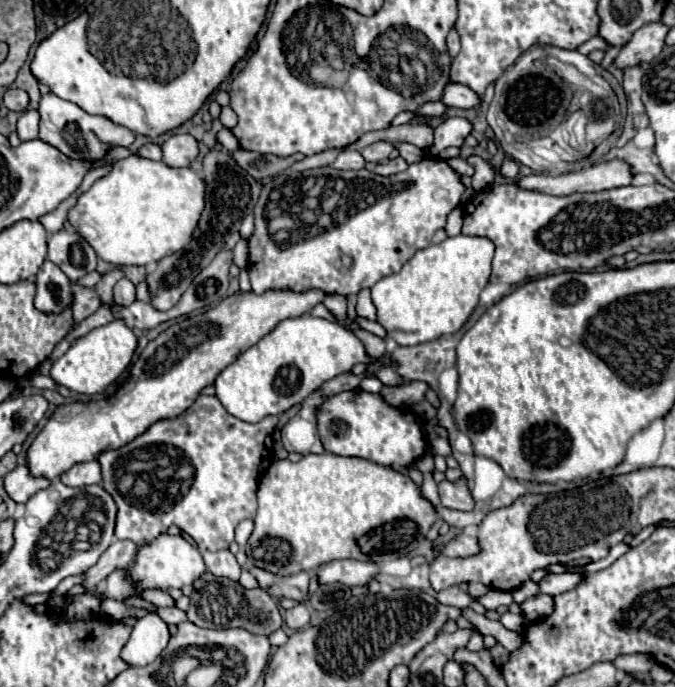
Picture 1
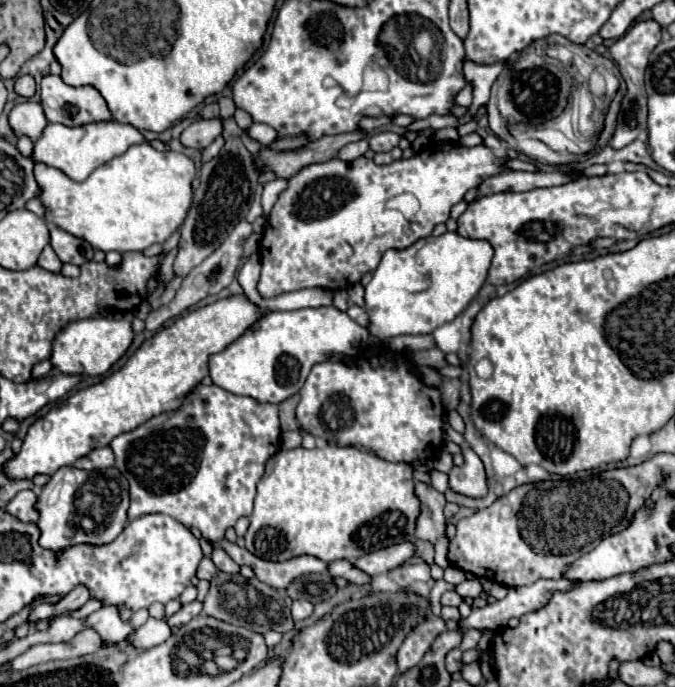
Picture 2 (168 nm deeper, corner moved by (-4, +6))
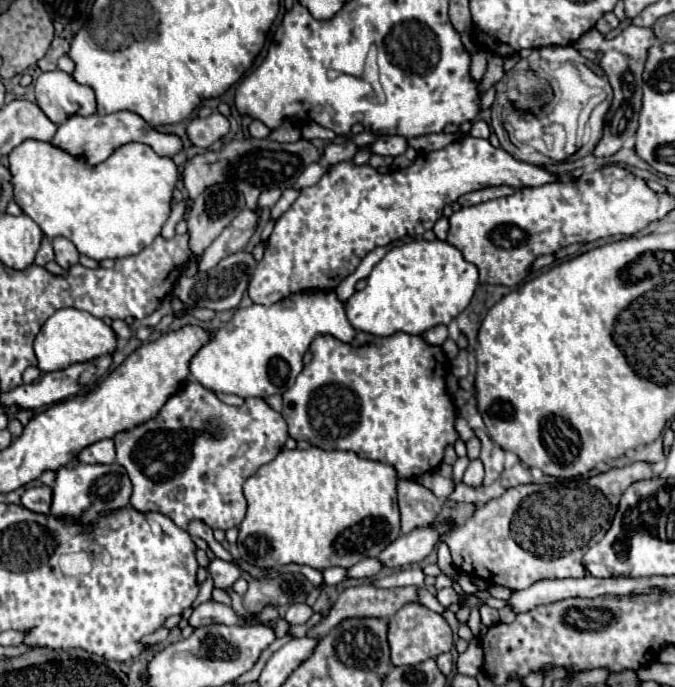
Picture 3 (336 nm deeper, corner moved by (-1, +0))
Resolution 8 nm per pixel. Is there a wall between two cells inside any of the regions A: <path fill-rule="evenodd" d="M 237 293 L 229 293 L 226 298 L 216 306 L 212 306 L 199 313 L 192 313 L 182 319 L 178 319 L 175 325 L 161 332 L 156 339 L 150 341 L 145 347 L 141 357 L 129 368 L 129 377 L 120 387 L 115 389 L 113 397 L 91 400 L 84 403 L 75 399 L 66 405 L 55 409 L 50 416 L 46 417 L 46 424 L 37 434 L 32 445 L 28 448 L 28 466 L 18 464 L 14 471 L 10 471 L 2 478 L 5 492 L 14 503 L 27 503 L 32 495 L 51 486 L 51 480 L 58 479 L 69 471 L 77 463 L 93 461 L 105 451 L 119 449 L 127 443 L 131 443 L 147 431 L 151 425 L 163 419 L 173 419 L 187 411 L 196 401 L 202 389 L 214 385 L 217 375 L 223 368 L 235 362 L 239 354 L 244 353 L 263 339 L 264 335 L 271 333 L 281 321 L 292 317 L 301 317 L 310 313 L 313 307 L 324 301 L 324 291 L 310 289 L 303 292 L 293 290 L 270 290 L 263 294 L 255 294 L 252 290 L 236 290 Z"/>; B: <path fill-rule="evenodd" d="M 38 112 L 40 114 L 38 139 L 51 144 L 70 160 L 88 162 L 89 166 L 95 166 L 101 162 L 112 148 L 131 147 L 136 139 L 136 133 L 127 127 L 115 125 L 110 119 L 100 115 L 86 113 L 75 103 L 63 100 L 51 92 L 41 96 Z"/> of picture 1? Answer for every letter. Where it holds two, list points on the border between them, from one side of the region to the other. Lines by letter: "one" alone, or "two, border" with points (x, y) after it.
A: two, border (28, 466), (28, 469), (33, 474), (45, 476), (50, 480)
B: one

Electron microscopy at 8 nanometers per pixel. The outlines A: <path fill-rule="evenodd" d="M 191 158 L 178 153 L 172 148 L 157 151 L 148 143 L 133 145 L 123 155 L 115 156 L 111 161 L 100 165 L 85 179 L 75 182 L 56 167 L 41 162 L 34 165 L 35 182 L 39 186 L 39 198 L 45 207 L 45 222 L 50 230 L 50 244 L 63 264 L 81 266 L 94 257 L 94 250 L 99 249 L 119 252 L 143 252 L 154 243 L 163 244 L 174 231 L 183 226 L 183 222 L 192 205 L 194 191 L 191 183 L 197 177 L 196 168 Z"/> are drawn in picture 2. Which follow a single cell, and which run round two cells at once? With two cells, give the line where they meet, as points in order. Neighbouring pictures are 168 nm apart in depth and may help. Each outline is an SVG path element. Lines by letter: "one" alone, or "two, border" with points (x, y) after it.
A: two, border (49, 225), (51, 223), (54, 224), (74, 236), (82, 238), (94, 249)

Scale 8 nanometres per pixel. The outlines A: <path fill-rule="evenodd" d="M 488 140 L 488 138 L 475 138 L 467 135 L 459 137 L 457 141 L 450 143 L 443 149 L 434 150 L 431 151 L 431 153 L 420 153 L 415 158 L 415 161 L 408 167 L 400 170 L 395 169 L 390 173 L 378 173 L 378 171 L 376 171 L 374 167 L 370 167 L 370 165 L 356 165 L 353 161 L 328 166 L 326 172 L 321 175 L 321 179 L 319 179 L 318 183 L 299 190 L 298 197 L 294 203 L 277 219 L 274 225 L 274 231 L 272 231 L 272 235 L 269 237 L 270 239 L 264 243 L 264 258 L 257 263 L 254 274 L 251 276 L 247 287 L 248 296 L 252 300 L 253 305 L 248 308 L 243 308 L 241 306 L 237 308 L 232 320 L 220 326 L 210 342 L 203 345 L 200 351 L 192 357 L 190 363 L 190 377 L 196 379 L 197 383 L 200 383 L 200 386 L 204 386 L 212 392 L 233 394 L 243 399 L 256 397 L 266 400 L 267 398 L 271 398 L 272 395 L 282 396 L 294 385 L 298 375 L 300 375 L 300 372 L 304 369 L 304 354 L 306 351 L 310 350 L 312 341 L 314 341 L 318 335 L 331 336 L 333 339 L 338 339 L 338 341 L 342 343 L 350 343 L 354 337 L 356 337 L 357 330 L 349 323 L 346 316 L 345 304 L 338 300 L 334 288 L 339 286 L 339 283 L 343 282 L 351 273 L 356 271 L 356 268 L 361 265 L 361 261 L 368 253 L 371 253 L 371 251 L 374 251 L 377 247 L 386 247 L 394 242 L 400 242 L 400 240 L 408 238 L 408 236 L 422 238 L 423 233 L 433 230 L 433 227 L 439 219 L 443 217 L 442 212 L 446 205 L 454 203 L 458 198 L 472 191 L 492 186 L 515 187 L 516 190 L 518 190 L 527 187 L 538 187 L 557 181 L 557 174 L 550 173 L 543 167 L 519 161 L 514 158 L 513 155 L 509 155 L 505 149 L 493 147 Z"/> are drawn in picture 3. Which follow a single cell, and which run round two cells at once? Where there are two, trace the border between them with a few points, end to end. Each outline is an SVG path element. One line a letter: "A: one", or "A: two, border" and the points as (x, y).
A: two, border (333, 289), (298, 291), (269, 305), (253, 304)

